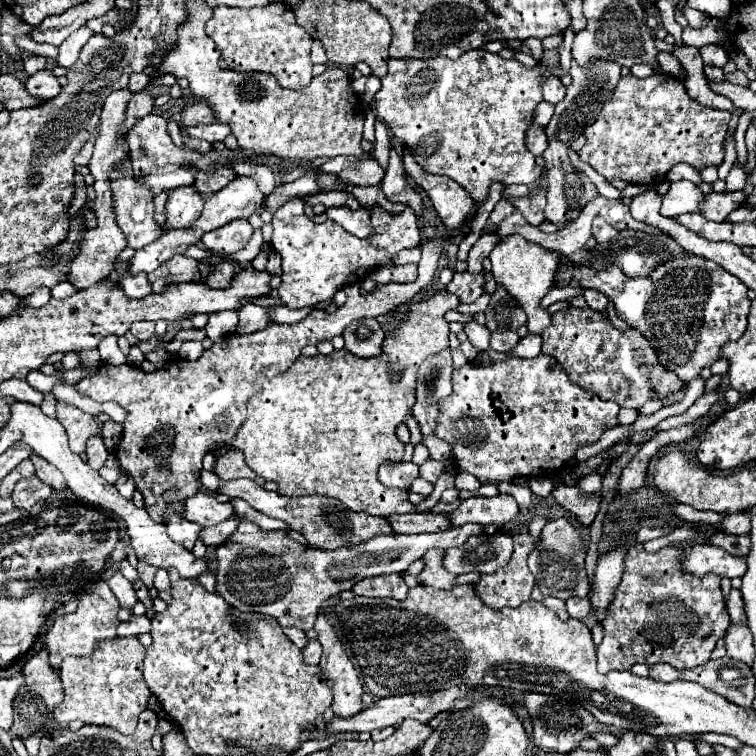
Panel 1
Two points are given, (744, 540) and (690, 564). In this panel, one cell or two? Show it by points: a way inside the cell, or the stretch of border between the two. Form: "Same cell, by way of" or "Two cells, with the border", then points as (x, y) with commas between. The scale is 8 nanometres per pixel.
Two cells, with the border (707, 540), (709, 544), (721, 547), (724, 551), (736, 557), (746, 557)

